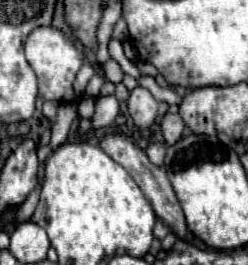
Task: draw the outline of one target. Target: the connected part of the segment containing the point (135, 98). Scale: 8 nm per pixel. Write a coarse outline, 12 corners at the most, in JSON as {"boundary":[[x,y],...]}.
{"boundary":[[136,86],[128,110],[138,128],[156,120],[158,102],[146,88]]}

